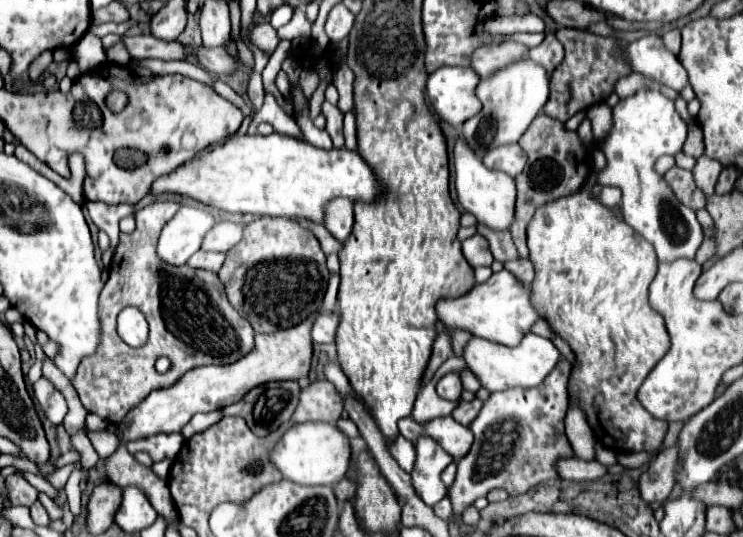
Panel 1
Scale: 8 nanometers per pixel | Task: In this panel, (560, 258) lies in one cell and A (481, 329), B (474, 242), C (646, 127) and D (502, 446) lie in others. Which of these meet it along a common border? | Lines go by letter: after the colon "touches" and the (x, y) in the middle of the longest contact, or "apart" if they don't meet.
A: touches (532, 302)
B: apart
C: touches (639, 234)
D: touches (567, 386)

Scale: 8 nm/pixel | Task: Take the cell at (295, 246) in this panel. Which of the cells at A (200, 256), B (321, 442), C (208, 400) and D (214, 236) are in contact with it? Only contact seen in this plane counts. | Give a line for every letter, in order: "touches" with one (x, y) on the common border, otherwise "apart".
A: touches (222, 264)
B: apart
C: touches (286, 328)
D: touches (237, 243)

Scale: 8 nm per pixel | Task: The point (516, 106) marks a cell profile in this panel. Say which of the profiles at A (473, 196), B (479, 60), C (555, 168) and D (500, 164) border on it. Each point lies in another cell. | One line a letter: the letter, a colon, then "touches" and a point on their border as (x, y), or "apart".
A: touches (470, 146)
B: touches (503, 67)
C: touches (528, 126)
D: touches (498, 146)

